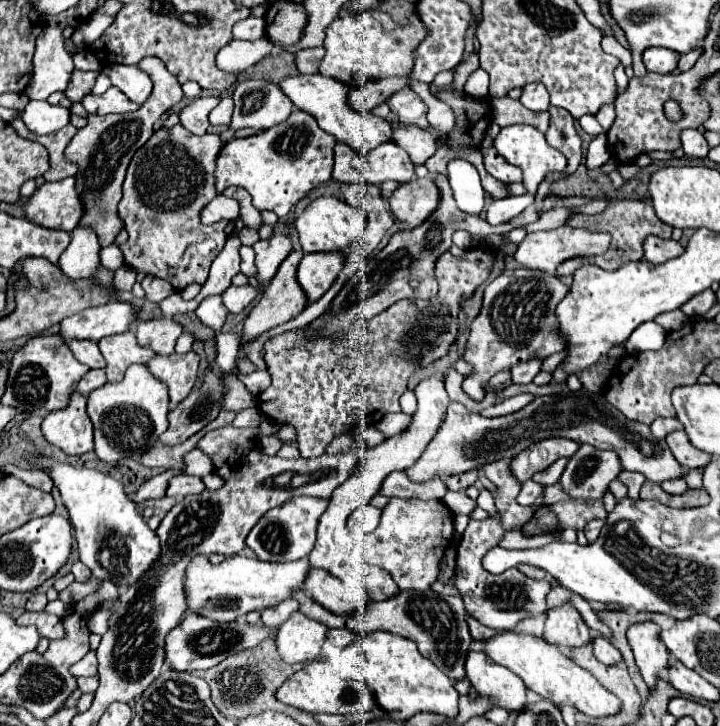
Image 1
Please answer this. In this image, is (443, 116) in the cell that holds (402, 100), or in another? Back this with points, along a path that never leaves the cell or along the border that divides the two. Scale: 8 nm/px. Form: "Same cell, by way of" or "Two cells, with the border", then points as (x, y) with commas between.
Two cells, with the border (411, 88), (415, 93), (417, 93), (417, 95), (425, 102), (425, 105), (427, 105), (428, 107), (428, 111), (426, 114), (428, 126)

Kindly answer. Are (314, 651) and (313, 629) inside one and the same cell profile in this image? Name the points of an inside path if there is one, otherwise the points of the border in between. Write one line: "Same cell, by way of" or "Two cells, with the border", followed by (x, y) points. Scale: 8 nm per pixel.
Same cell, by way of (308, 640)

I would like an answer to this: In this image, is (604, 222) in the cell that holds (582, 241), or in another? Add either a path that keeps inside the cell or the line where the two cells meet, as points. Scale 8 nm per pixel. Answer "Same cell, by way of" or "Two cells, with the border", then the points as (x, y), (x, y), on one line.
Two cells, with the border (556, 276), (557, 267), (563, 261), (573, 257), (603, 255), (611, 246), (611, 234), (593, 233), (586, 229), (565, 225)

